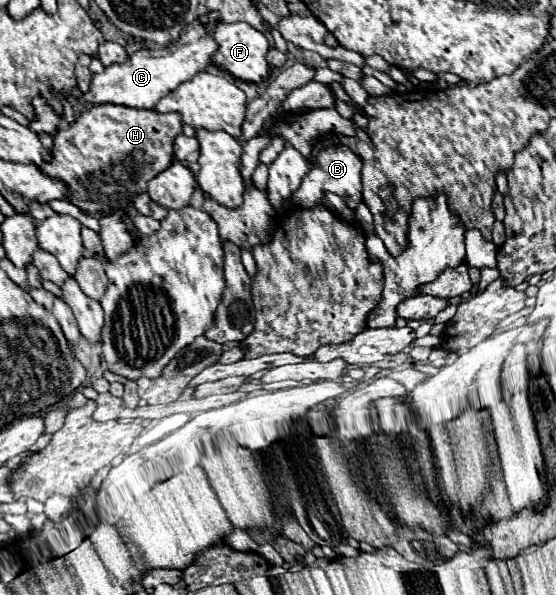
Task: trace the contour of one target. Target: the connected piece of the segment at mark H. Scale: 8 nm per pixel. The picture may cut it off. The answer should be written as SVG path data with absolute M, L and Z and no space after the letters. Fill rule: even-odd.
M95 104L87 108L73 126L67 130L57 132L53 138L51 148L51 162L47 166L41 166L41 170L47 176L61 178L67 182L73 194L75 206L79 206L83 212L111 212L111 210L125 210L127 206L133 206L133 198L147 190L147 182L163 172L171 160L173 160L173 140L181 132L181 116L177 112L161 114L157 110L139 110L129 108L121 104Z

